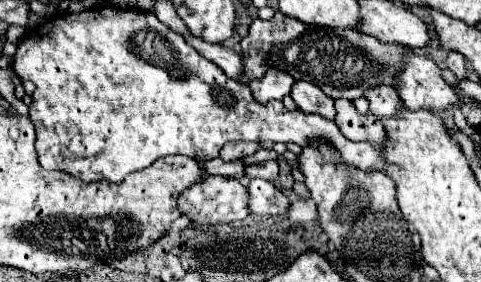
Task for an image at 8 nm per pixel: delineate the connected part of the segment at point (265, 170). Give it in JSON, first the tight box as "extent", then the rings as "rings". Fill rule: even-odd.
{"extent":[244,160,278,182],"rings":[[[268,160],[268,162],[246,166],[244,174],[248,178],[264,178],[268,182],[274,182],[278,178],[278,162],[276,160]]]}

